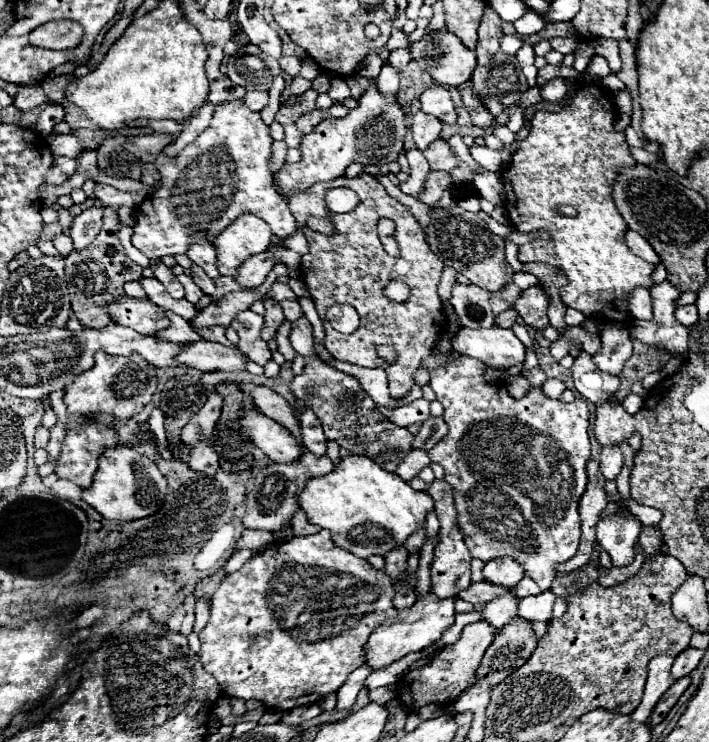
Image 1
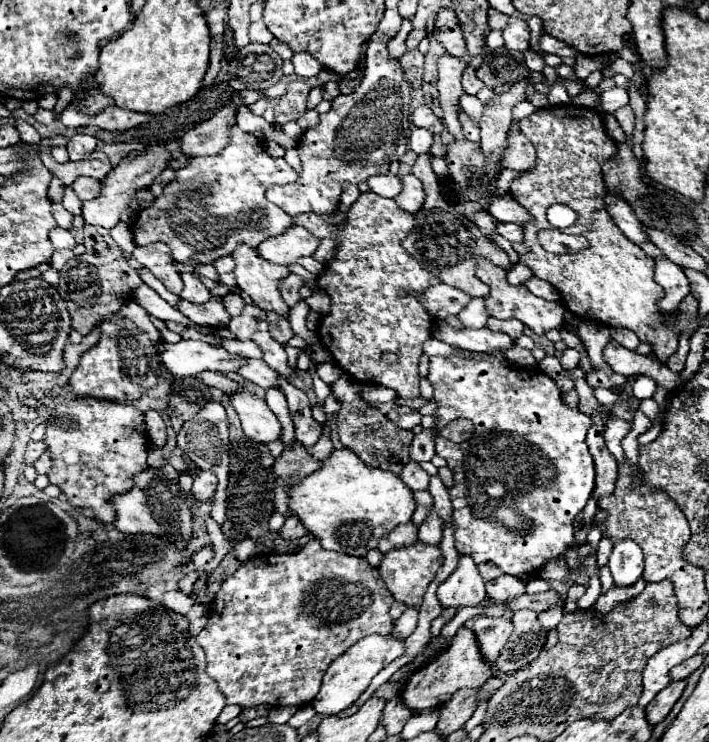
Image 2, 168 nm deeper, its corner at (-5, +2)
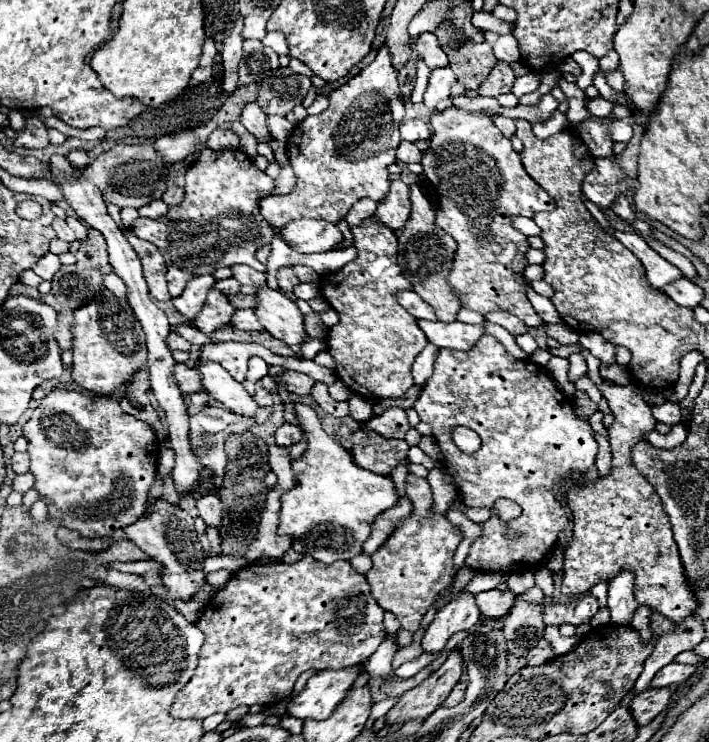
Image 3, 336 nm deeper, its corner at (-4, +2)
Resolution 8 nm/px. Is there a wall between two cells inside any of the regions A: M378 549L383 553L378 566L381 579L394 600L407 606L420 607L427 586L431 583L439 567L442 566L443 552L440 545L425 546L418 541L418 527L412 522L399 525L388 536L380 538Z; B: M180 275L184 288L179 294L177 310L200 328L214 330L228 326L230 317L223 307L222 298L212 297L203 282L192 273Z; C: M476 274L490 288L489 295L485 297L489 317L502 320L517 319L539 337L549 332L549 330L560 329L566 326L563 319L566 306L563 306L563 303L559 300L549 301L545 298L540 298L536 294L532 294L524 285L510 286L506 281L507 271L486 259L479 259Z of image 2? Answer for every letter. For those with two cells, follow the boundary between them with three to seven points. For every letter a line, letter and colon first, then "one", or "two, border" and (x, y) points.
A: two, border (417, 541), (405, 547), (389, 550), (384, 555)
B: two, border (212, 297), (203, 303), (194, 303), (184, 298), (180, 299)
C: one

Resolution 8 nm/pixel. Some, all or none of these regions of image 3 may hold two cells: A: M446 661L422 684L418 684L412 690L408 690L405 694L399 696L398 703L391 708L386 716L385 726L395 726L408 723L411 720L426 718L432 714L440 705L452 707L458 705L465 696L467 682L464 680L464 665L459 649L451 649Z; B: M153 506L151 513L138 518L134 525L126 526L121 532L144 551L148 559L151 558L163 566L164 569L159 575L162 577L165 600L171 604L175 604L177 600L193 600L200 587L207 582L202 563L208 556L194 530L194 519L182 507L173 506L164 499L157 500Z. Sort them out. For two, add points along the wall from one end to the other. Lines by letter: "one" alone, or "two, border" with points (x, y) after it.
A: two, border (463, 679), (452, 688), (443, 700), (443, 704)
B: one

